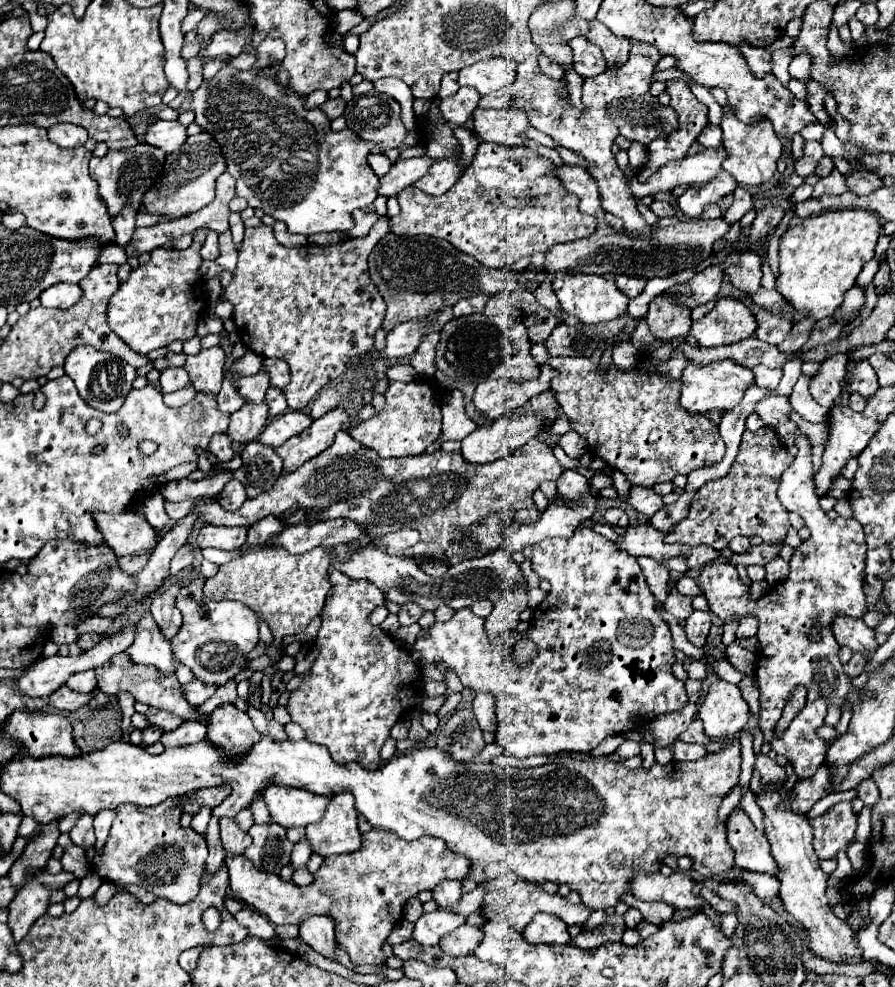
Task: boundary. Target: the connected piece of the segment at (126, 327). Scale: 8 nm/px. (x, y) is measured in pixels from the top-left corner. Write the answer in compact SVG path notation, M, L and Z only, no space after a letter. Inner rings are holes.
M208 228L194 232L194 240L186 250L152 250L146 266L132 270L130 278L120 284L108 306L110 328L138 354L148 354L156 348L168 346L174 340L186 342L196 336L198 320L202 316L206 298L200 290L200 248L206 240Z

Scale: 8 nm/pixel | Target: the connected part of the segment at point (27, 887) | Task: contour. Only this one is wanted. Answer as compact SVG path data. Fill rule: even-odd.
M36 880L26 882L18 890L16 898L8 906L8 926L12 930L16 944L28 934L32 924L46 912L48 904L50 904L48 902L50 892L52 890L40 886Z

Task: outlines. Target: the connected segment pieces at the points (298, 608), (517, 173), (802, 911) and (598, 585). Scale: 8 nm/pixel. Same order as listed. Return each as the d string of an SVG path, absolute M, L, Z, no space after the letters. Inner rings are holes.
M260 548L228 564L222 564L218 574L206 580L204 594L210 600L238 600L246 604L260 622L264 620L274 636L272 644L266 648L266 654L270 656L272 664L278 664L286 654L282 650L282 640L302 632L312 618L320 616L330 590L328 568L330 554L326 550L310 550L308 554L292 556L280 548Z
M480 142L472 166L466 168L444 196L428 198L428 194L420 194L420 190L408 186L398 194L398 202L402 208L400 214L388 218L394 234L426 234L448 240L488 268L504 268L522 256L586 238L596 230L596 220L578 210L578 198L568 194L556 178L554 164L524 146L508 148Z
M756 754L754 770L760 776L760 788L756 790L756 802L764 812L764 834L768 838L772 856L776 858L778 866L782 868L778 878L782 882L780 886L780 898L784 902L784 908L808 930L810 936L810 948L812 952L828 962L846 962L850 958L862 958L862 952L858 948L858 936L852 930L852 926L846 920L840 920L834 916L828 898L826 898L826 882L828 874L824 874L818 866L816 852L812 848L812 826L804 814L794 812L792 808L782 808L786 798L790 794L782 794L782 788L788 780L784 766L770 760L766 754Z
M576 528L572 538L548 538L544 542L538 542L534 546L534 554L532 554L532 570L540 576L540 578L546 578L550 584L552 584L552 590L546 594L546 598L542 600L542 604L538 608L532 610L532 620L530 620L530 628L522 634L522 637L528 638L530 642L534 642L536 646L536 656L530 660L530 664L524 664L522 666L515 666L511 663L507 664L507 661L513 661L513 651L516 643L519 639L515 635L520 635L514 632L513 636L508 641L505 641L504 646L502 644L492 644L486 630L484 629L484 618L480 618L470 610L470 608L464 608L464 610L458 610L448 622L436 622L426 634L422 634L416 644L412 646L410 650L410 656L416 664L446 664L450 670L456 672L456 676L460 678L460 682L464 684L464 688L472 688L474 692L488 692L496 698L496 731L495 742L502 744L506 753L516 758L526 758L526 756L542 756L542 754L556 754L556 752L564 752L564 750L574 750L574 752L590 752L594 750L606 736L612 736L612 734L624 734L624 732L630 732L630 730L644 730L644 724L648 724L652 718L656 716L662 716L662 714L670 714L670 712L676 712L680 708L684 708L688 704L688 696L686 696L686 690L684 690L684 682L678 680L674 674L672 674L672 664L676 662L676 656L674 656L674 648L672 648L672 634L670 634L670 628L668 624L658 616L656 612L656 606L654 606L654 598L652 598L652 592L646 584L646 578L642 574L642 568L640 564L636 562L636 558L632 558L630 554L620 554L620 550L614 548L614 544L596 534L594 530L590 528ZM626 634L650 634L650 640L640 646L640 648L630 648L626 646Z

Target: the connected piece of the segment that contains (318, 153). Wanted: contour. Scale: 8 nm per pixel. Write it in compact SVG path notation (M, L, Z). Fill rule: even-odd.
M270 60L268 66L256 70L238 70L230 64L222 66L212 80L204 80L202 86L192 92L190 110L196 116L196 124L202 132L214 136L226 160L226 170L236 178L236 196L248 200L250 208L260 208L274 220L282 220L290 234L318 234L318 232L348 232L354 226L352 212L374 212L374 200L378 196L380 178L368 164L368 154L376 148L372 142L364 142L352 130L332 132L330 120L320 108L306 110L304 98L284 88L276 74L280 66Z

